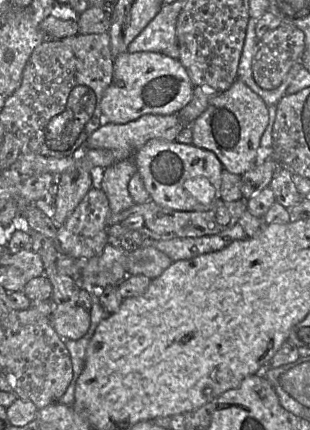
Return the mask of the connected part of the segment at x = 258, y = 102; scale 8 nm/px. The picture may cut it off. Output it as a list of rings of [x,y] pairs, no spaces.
[[[240,79],[227,90],[211,98],[206,110],[192,123],[193,144],[215,153],[225,169],[242,176],[257,166],[257,157],[262,152],[261,138],[269,122],[269,107],[265,101]]]

